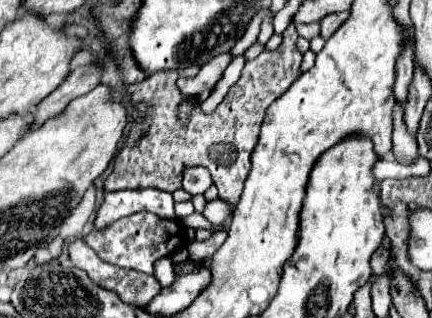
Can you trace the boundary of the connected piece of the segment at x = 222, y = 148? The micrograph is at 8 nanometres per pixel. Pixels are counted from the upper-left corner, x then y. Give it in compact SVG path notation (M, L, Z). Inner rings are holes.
M289 24L283 32L281 46L271 52L261 52L255 60L249 60L237 84L229 88L223 102L211 114L205 114L199 108L199 94L185 96L179 92L175 84L177 76L171 72L159 72L139 84L125 86L131 96L131 104L135 106L143 102L147 106L147 114L131 126L129 136L115 158L113 172L105 180L105 192L147 186L175 192L181 188L183 170L187 166L205 166L219 188L219 198L237 204L251 168L249 158L257 144L265 110L301 76L299 66L303 54L297 50L297 38L299 34L295 26ZM179 102L193 102L187 122L179 122Z

